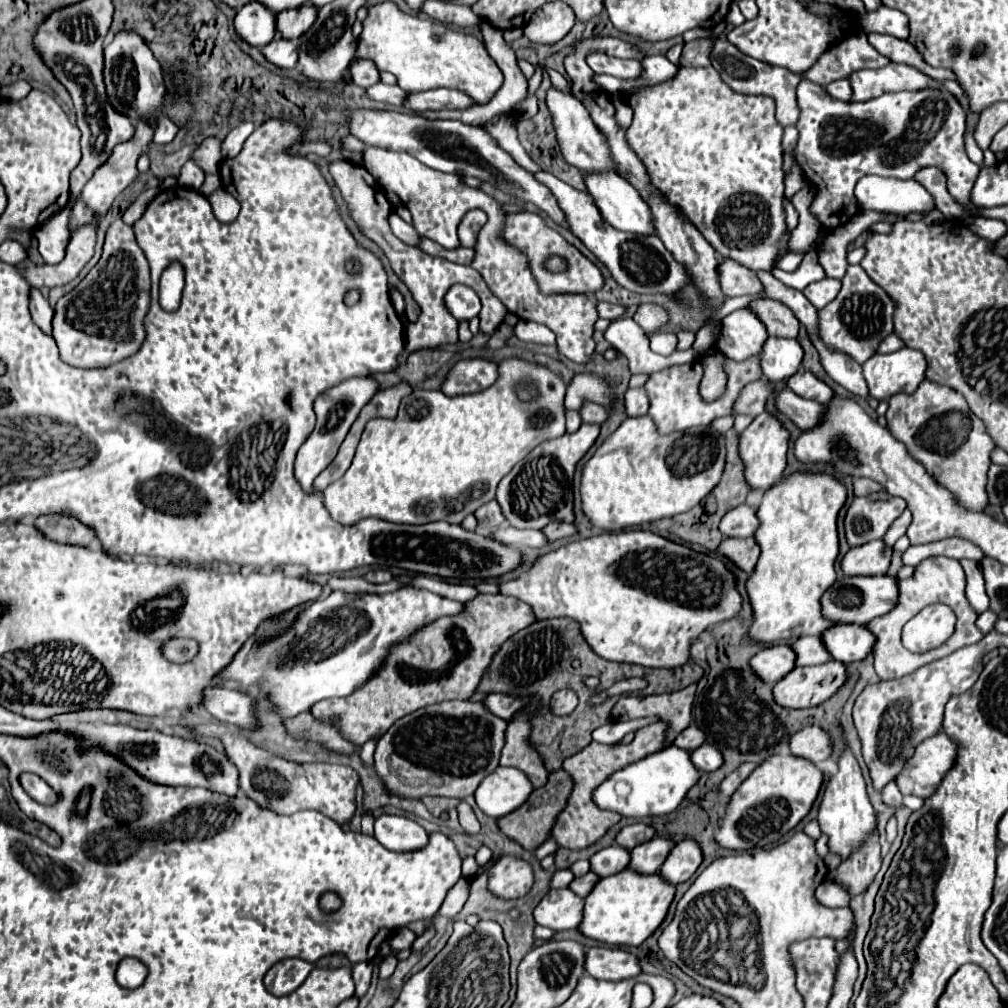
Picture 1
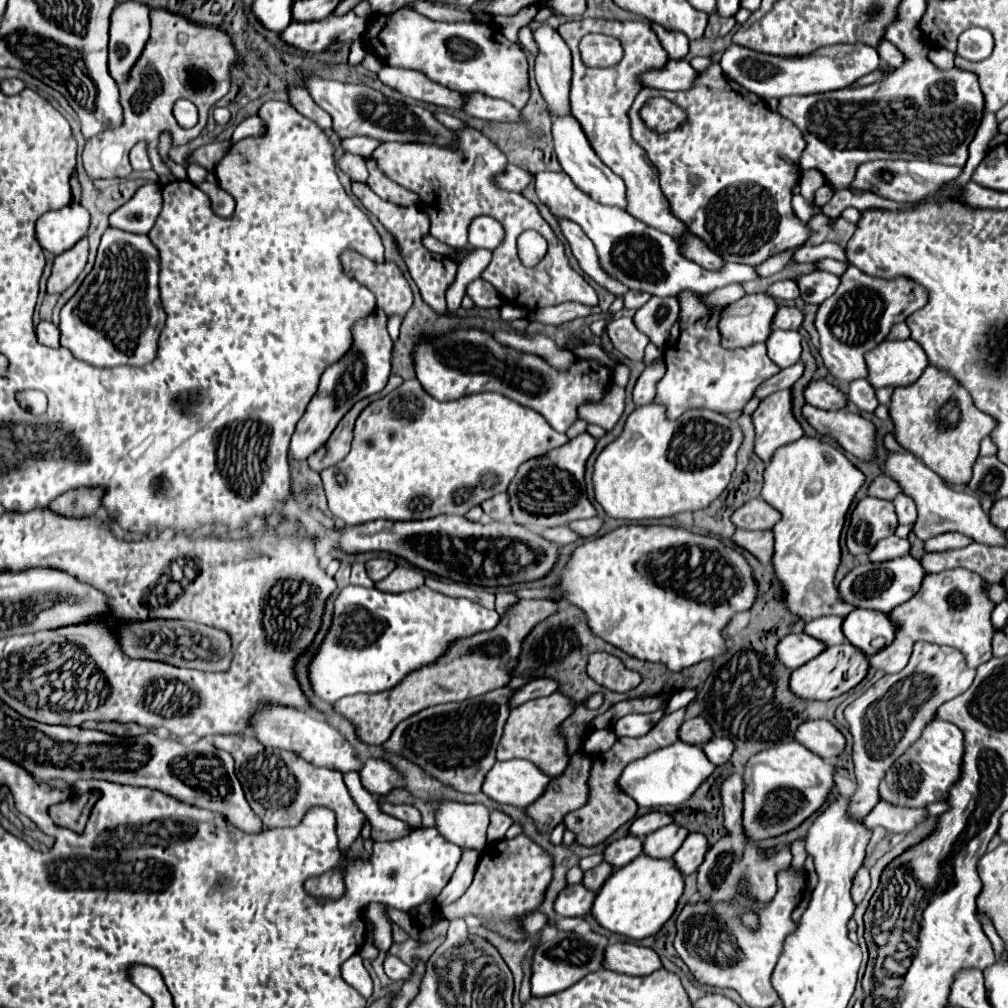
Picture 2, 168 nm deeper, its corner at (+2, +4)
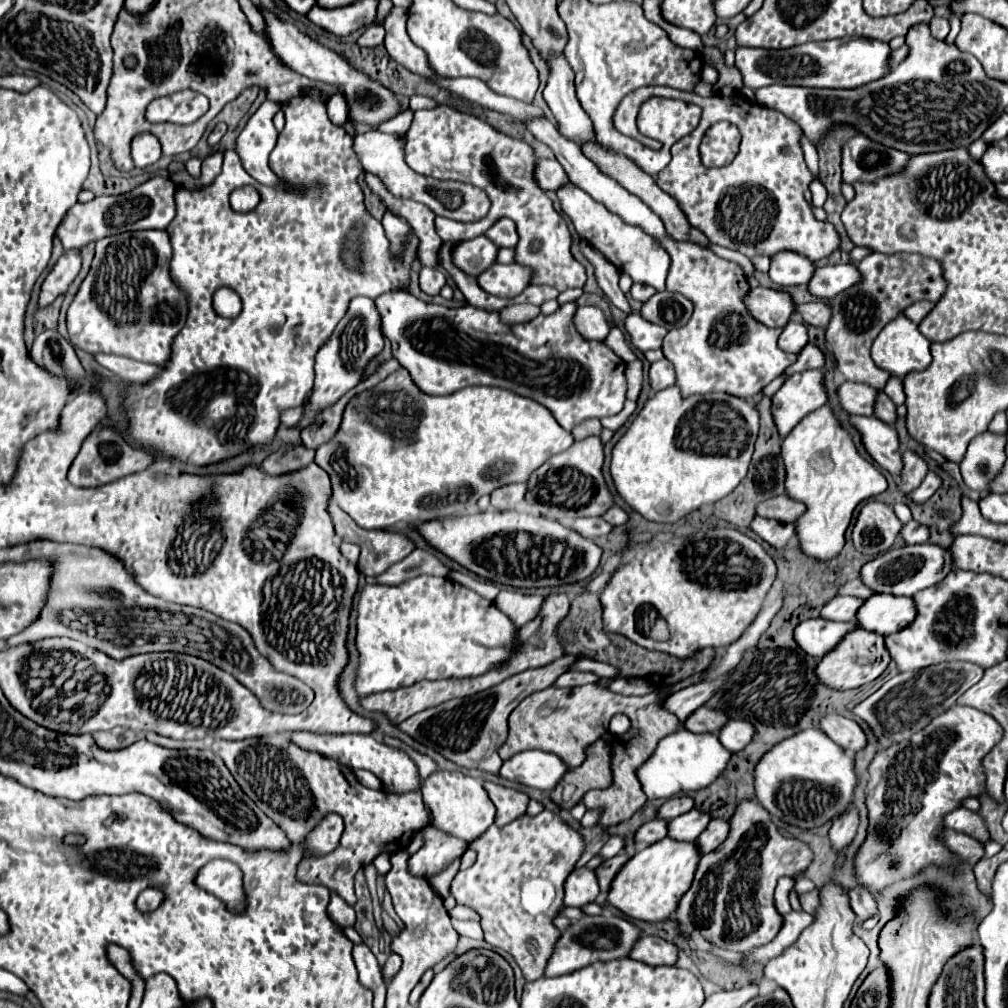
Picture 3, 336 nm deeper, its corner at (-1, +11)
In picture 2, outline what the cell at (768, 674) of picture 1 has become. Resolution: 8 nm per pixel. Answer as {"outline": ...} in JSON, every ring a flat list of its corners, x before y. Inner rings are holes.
{"outline":[[796,633,796,635,786,635,780,643,778,643,778,655,780,661,788,667,788,669,798,669,804,663,808,663,810,659,814,659,816,655,820,655,826,649,826,645,818,639,812,639,806,633]]}

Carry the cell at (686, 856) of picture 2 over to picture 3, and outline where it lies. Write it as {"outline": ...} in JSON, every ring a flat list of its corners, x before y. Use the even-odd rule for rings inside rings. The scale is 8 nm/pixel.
{"outline":[[711,820,709,826,699,834,699,840,695,842,695,846,699,848,699,854,707,854,713,848,717,848,729,832,729,824,725,820]]}

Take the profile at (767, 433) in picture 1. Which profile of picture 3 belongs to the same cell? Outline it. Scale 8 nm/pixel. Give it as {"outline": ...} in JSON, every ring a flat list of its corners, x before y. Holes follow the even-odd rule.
{"outline":[[823,370,793,374,771,398,771,412,779,436,787,436,807,414,827,402,823,390]]}

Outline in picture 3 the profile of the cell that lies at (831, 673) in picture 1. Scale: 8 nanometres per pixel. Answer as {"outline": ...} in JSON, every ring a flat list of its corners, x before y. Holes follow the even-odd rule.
{"outline":[[855,628,851,630,831,652,827,652,817,668,815,668,815,676,819,676,819,684,827,684,829,688,835,690,849,690,849,688,857,688,861,684,867,684,871,680,875,680,877,676,881,676,881,672,887,668,889,664,889,654,883,642,883,636,867,632,863,628]]}

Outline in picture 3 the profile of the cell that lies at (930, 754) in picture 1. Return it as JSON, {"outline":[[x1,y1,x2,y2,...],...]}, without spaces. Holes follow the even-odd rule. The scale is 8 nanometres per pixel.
{"outline":[[951,706,947,712,939,714,935,720,931,720,931,724,927,724,923,730,919,730,917,734,913,734,907,742,901,742,901,744,895,744,887,750,881,750,877,752,877,756,871,760,869,764,869,784,867,784,867,808,869,808,869,834,867,834,867,840,865,844,861,846,861,850,857,852,857,876,859,876,859,882,869,888,871,892,879,892,883,890,883,886,891,884,893,880,901,878,901,876,907,876,927,864,947,864,951,862,951,852,937,840,937,832,939,828,943,826,943,816,955,808,961,806,961,800,967,798,967,796,979,796,983,792,983,784,985,784,985,774,983,774,983,768,981,768,981,760,983,756,1001,740,1003,736,1003,730,999,728,999,724,989,716,989,714,983,714,975,708,969,708,969,706]]}

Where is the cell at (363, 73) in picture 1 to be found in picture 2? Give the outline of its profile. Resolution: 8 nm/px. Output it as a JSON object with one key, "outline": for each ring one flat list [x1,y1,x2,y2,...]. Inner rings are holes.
{"outline":[[354,41,354,43,352,43,352,51,350,51,350,59,348,59,350,65,358,65,358,63,366,57,366,53,368,53,368,51,366,51,364,43,362,43,362,41]]}

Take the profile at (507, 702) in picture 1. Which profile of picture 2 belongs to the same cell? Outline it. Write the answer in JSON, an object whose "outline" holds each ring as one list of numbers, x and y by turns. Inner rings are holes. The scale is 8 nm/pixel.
{"outline":[[534,679,530,681,528,685,520,687,514,691,512,699,510,699,510,705,512,707,518,707,520,703,524,701,530,701,530,699,536,699,536,697,546,697,546,695,552,695,558,691,558,683,554,679]]}

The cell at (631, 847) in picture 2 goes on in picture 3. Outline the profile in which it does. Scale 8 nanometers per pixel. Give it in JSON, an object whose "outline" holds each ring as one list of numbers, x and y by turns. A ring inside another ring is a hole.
{"outline":[[651,820,643,824,635,832,635,844,655,844,667,836,667,822,665,820]]}

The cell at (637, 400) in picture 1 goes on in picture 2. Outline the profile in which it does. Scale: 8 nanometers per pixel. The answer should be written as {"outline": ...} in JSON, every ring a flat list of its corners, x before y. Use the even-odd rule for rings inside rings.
{"outline":[[654,363,654,365,648,365,642,375,638,377,636,385,634,385,634,403,636,407,640,405,648,405,654,401,656,397,656,383,664,377,666,373,666,365,664,363]]}

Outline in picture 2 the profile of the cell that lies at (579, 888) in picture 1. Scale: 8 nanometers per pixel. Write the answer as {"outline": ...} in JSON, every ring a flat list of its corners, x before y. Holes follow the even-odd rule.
{"outline":[[600,863,598,867,594,867,594,869,590,869,590,871,586,871,584,873,584,879,582,879,582,883,584,883,584,887,588,887,590,891,598,891,602,885,604,885,604,881,610,877,610,873,612,873,612,865,610,863]]}

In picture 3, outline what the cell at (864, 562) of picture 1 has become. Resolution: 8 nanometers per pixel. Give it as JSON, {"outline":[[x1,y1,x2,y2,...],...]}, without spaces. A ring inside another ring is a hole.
{"outline":[[913,520,913,522,909,522,909,524,905,524,905,526,901,528,899,536,903,538,905,544,923,544,923,542,927,542,927,538,929,538,929,530,927,530,925,526,921,526,919,522]]}

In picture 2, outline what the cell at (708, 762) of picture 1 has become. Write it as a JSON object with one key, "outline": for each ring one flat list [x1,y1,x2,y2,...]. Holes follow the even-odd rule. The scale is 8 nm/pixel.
{"outline":[[714,737,704,745,704,753,714,765,724,765,730,759,732,751,734,751,734,743,728,737]]}

